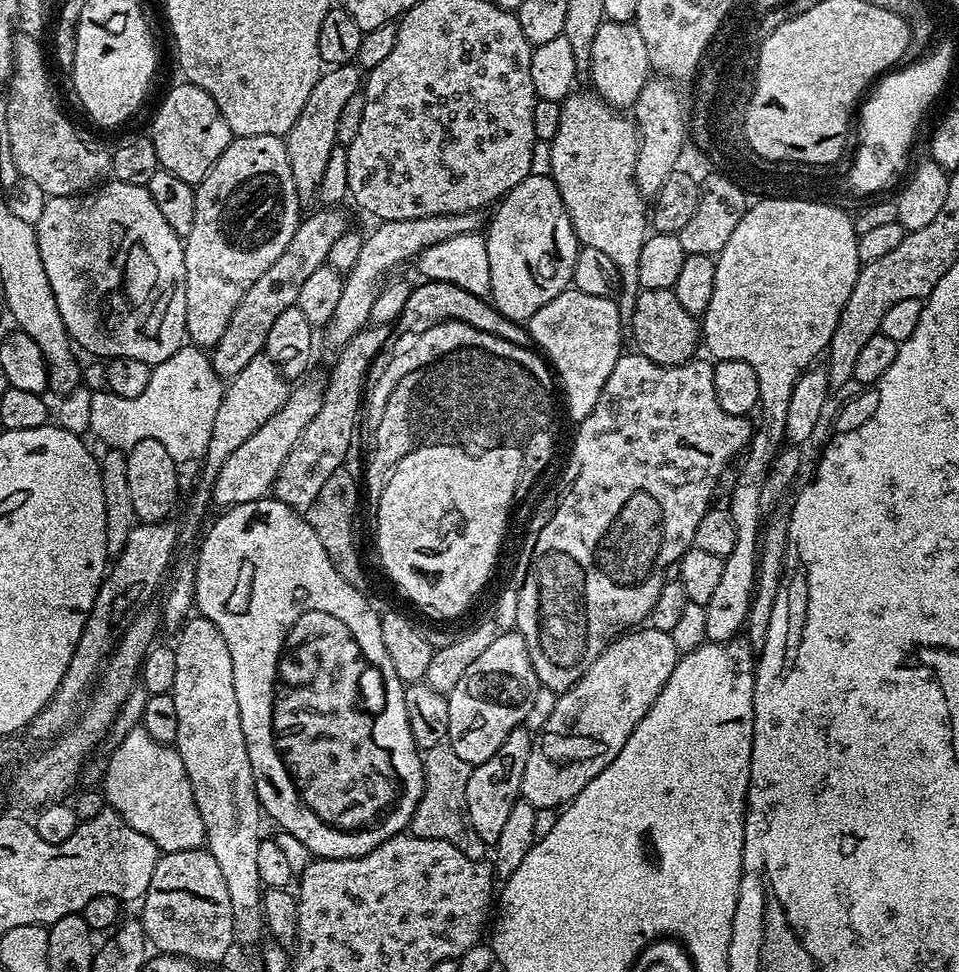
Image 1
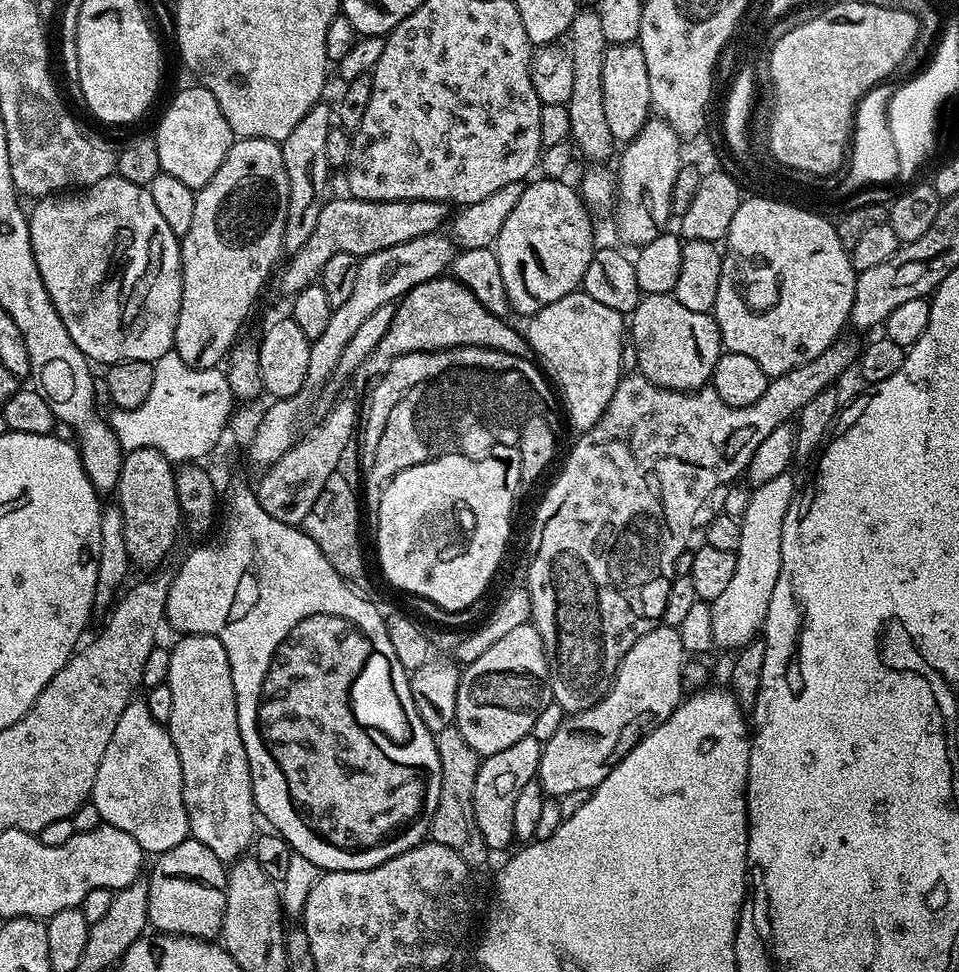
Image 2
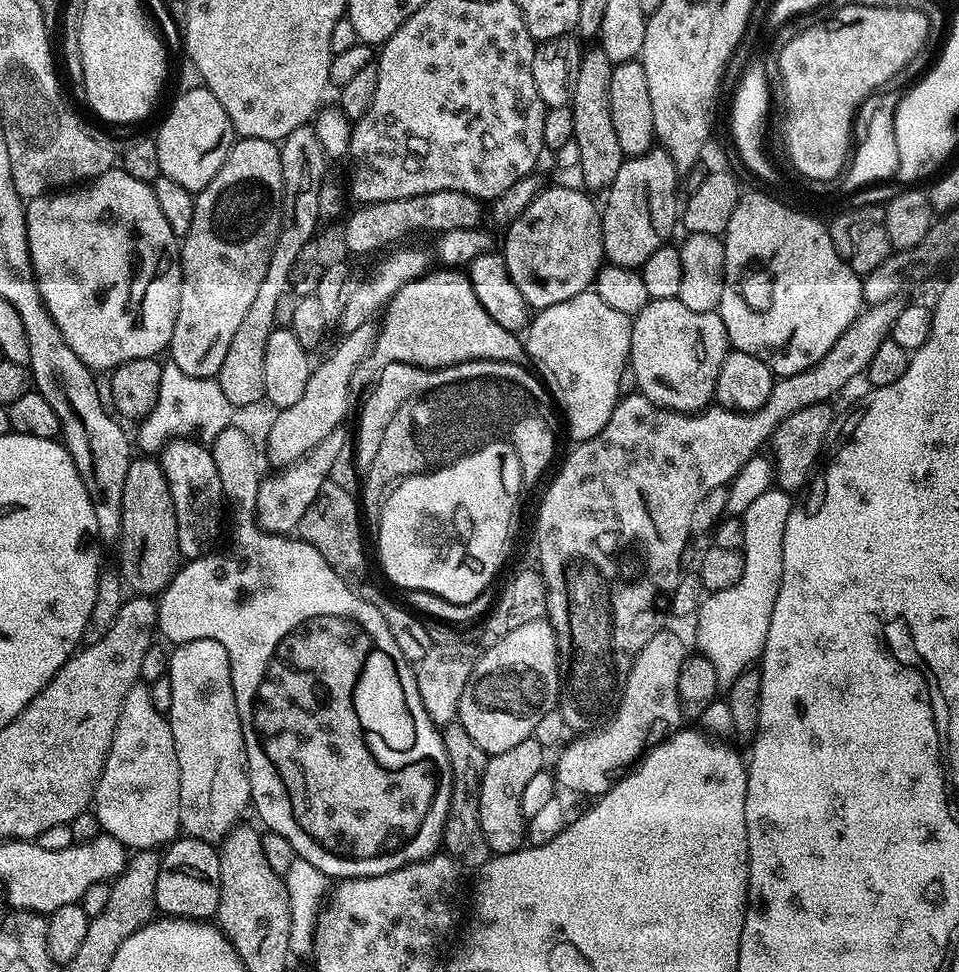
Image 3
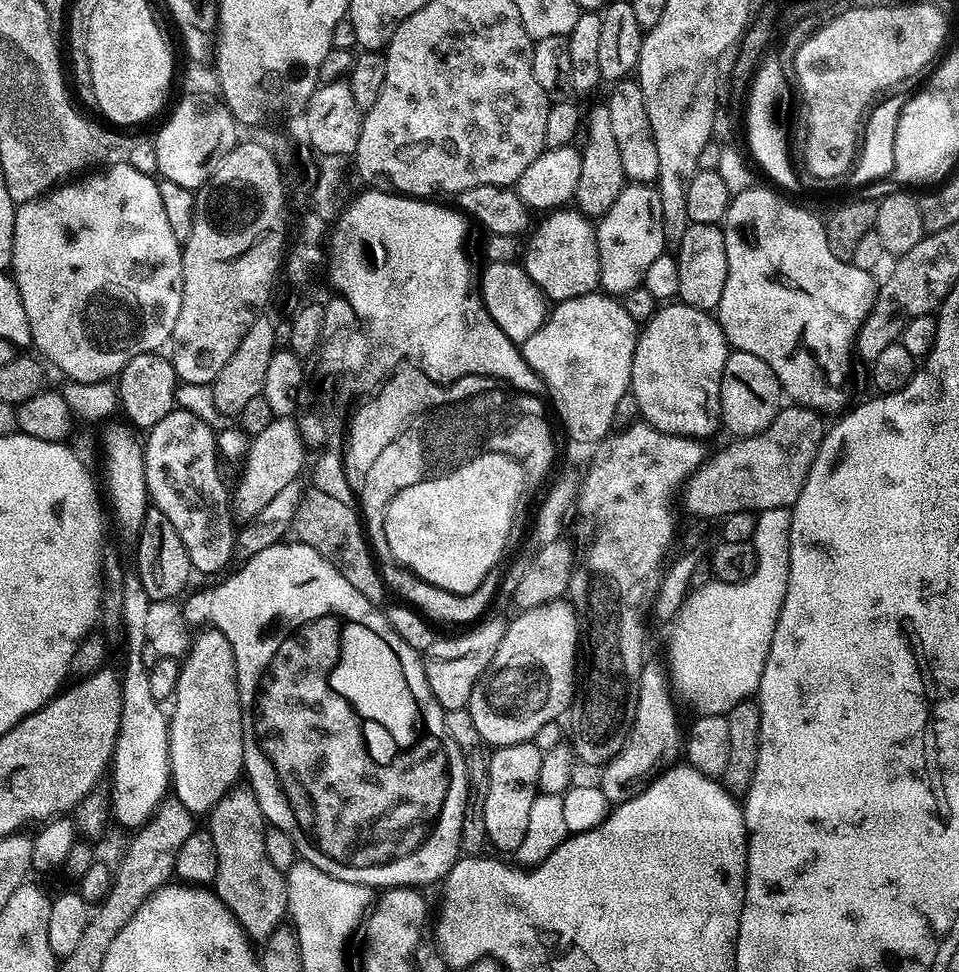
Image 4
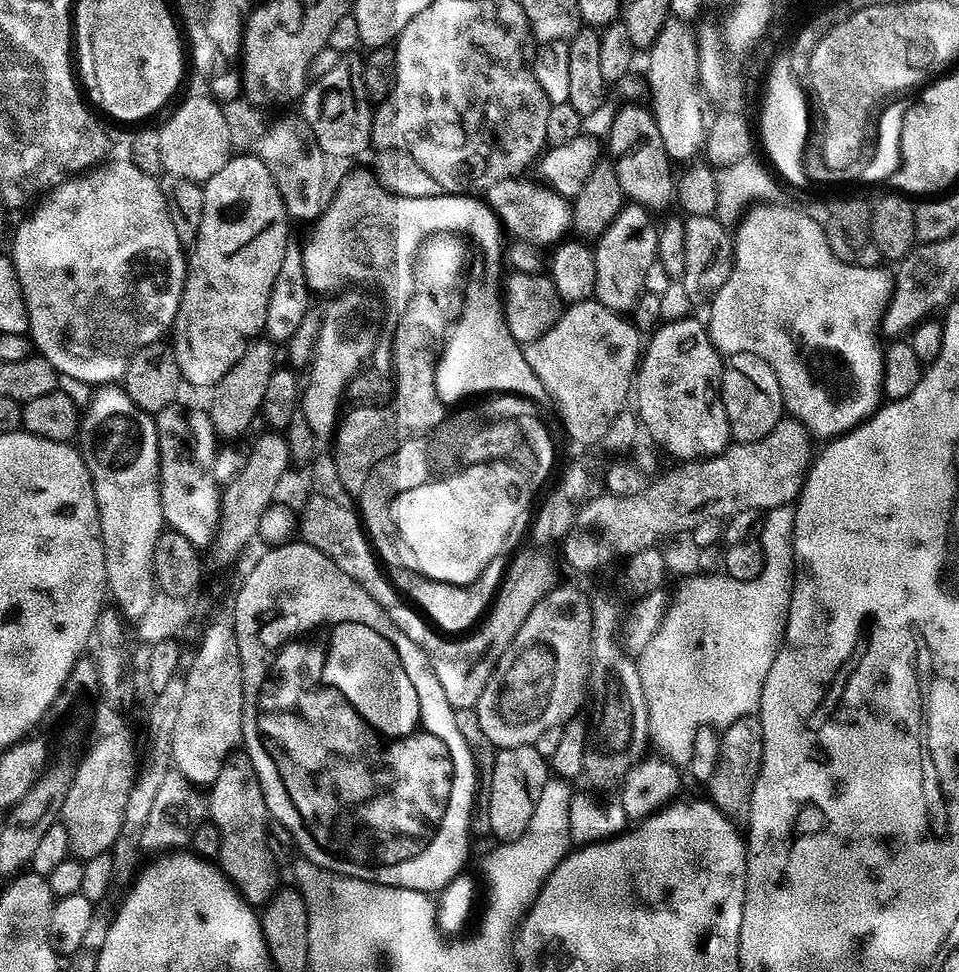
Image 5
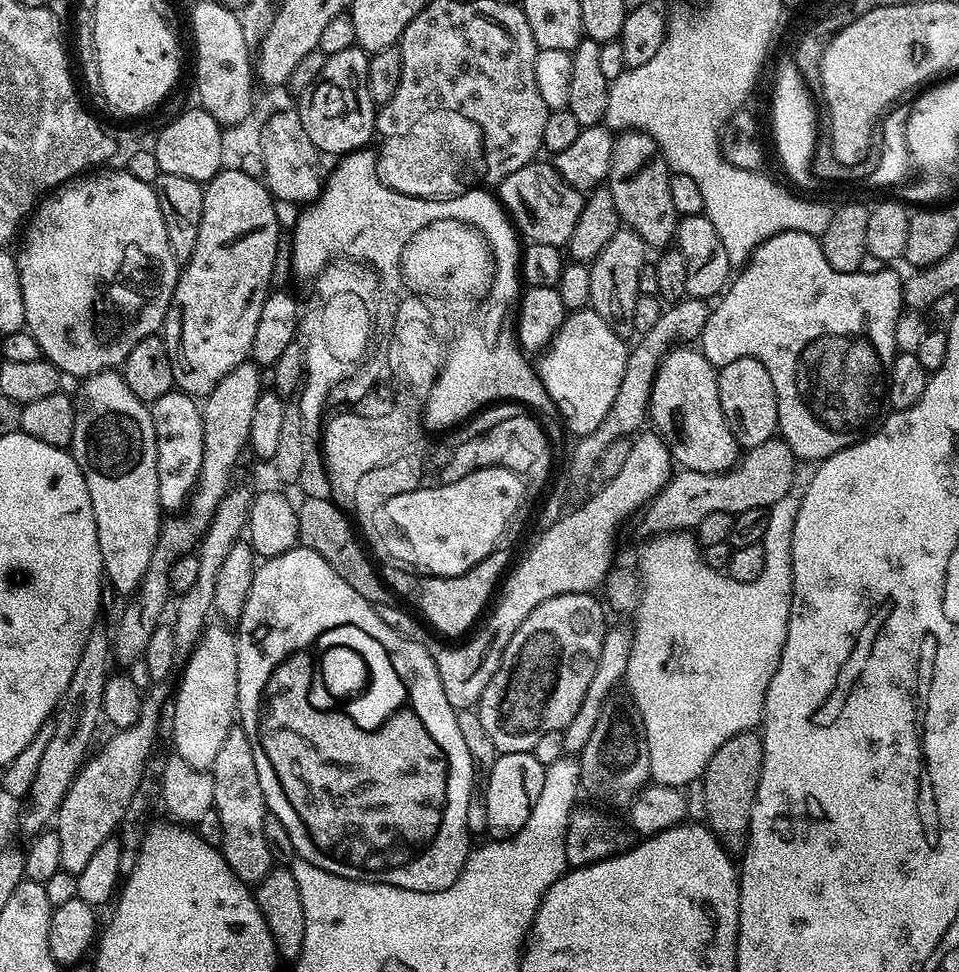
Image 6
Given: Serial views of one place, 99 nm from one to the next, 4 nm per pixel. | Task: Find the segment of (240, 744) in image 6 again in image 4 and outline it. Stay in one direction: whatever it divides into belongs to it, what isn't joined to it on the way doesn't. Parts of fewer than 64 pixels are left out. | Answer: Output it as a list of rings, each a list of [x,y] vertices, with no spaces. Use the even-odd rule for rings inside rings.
[[[240,786],[228,792],[212,808],[207,831],[214,838],[218,870],[214,881],[217,898],[232,911],[253,942],[267,942],[276,935],[280,924],[288,916],[288,882],[285,873],[270,863],[266,854],[264,829],[266,821],[258,798],[247,787]]]

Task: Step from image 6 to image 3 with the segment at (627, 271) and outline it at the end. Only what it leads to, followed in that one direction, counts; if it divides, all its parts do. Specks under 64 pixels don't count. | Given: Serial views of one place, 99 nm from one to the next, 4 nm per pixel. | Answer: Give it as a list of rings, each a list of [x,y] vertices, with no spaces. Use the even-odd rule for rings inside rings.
[[[659,146],[642,156],[625,159],[624,165],[618,170],[618,178],[614,178],[614,182],[606,189],[608,205],[602,208],[607,263],[639,269],[646,258],[654,254],[654,250],[669,243],[668,235],[678,228],[676,179],[678,173],[672,159]]]

